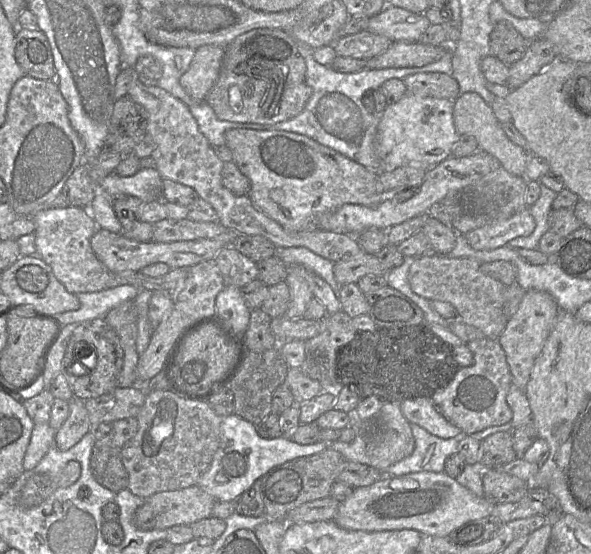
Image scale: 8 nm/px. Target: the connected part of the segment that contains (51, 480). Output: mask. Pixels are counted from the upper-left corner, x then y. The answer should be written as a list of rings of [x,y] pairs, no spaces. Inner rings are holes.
[[[69,461],[64,469],[57,473],[34,474],[20,491],[18,504],[23,508],[39,506],[60,488],[74,484],[81,475],[81,466],[77,461]]]

